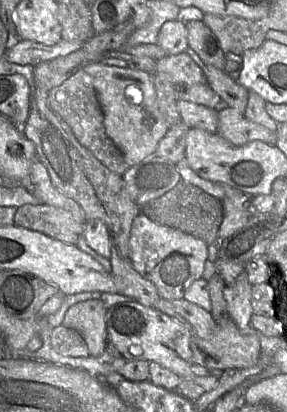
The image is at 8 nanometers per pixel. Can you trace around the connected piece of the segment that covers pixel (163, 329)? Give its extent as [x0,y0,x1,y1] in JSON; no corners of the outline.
[106,300,219,391]

